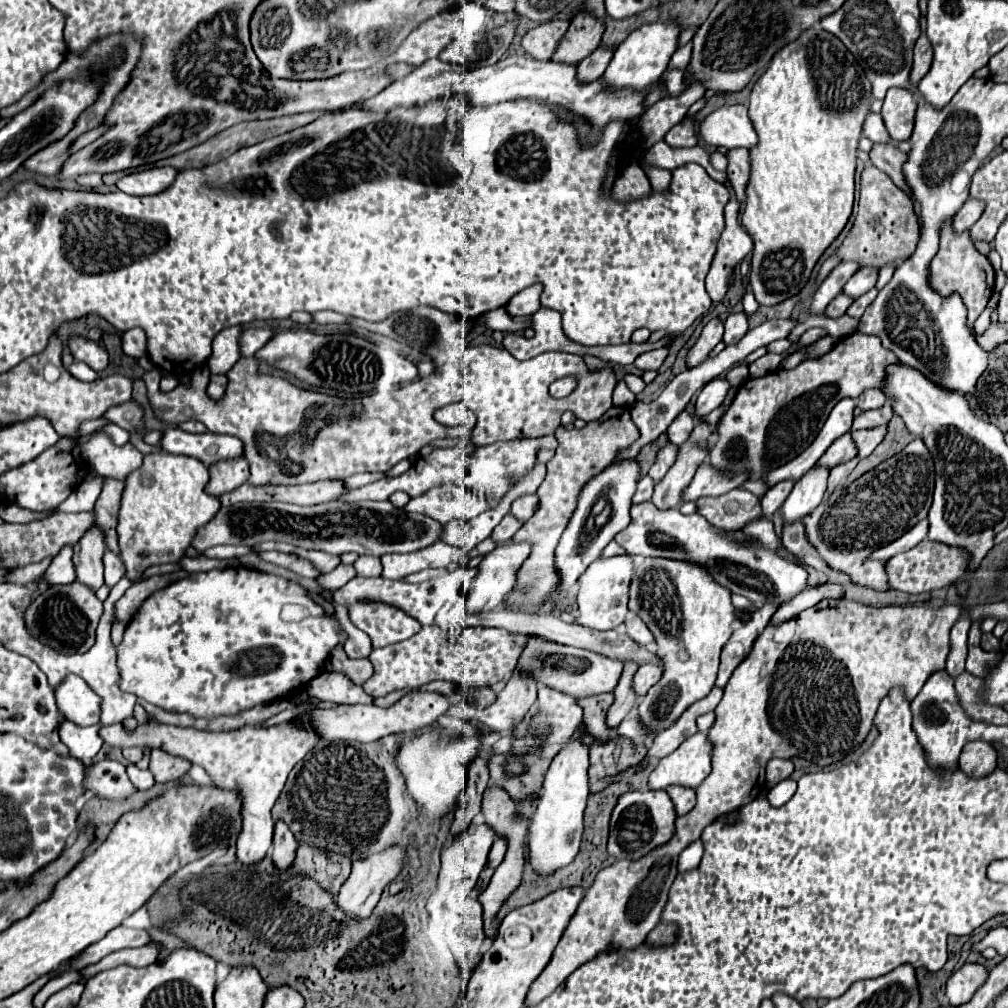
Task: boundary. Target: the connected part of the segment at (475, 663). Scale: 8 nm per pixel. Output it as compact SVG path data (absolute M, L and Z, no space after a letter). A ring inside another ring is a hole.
M424 626L414 638L408 638L400 644L392 644L386 648L372 650L370 660L374 664L374 674L368 678L362 688L372 698L386 696L394 690L418 688L434 680L454 680L464 686L494 686L510 676L510 670L516 666L518 654L522 652L522 642L510 636L506 630L492 630L474 626L470 632L458 634L454 642L446 642L446 634L442 634L434 626Z

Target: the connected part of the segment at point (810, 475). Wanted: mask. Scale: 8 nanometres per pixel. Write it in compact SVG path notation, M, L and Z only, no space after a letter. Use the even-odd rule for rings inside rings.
M812 468L794 484L790 496L780 506L784 524L802 520L806 514L810 514L822 502L822 496L826 492L828 472L830 472L828 468Z

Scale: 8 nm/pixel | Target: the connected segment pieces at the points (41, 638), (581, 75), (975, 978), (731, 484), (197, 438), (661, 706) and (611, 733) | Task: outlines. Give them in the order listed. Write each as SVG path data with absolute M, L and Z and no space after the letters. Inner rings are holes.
M72 582L72 584L54 584L46 592L42 592L26 610L26 630L32 638L38 638L38 642L62 652L62 654L74 654L74 652L86 652L94 644L96 626L102 618L102 612L92 612L96 608L94 594L90 596L90 590L86 590L84 584Z
M596 48L596 52L592 52L588 58L584 58L584 60L578 64L578 72L576 72L578 82L590 84L590 82L598 80L598 78L602 76L602 70L606 70L610 58L612 58L612 50Z
M964 964L962 968L958 968L948 978L948 988L946 988L948 1002L950 1004L968 1002L978 990L978 986L982 986L986 976L988 976L988 968L984 964Z
M702 464L696 470L696 476L682 492L682 502L696 502L704 496L722 496L730 492L732 488L740 486L748 480L748 474L734 474L732 478L726 478L726 474L718 474L718 470L712 470L710 464Z
M166 428L160 444L170 454L192 456L204 462L206 466L244 456L242 442L238 442L238 438L230 434L188 434L178 428Z
M640 558L630 582L628 608L644 620L654 634L658 654L666 658L666 670L640 704L640 718L650 730L666 730L696 700L704 698L714 682L720 664L720 650L736 624L732 594L718 584L706 566L676 558Z
M612 692L596 694L596 696L590 696L590 698L578 700L578 704L584 708L584 718L588 720L588 730L594 736L594 742L592 742L592 748L590 748L590 770L588 770L588 774L594 776L594 778L618 774L618 772L626 770L628 766L638 764L644 758L644 754L648 752L648 746L634 744L634 740L624 738L624 736L618 736L616 728L610 728L606 724L606 714L608 714L608 708L612 706L612 702L614 702L614 694ZM634 752L638 756L634 756Z

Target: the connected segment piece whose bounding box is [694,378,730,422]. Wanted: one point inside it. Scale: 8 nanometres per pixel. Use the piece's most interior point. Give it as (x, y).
(712, 394)

